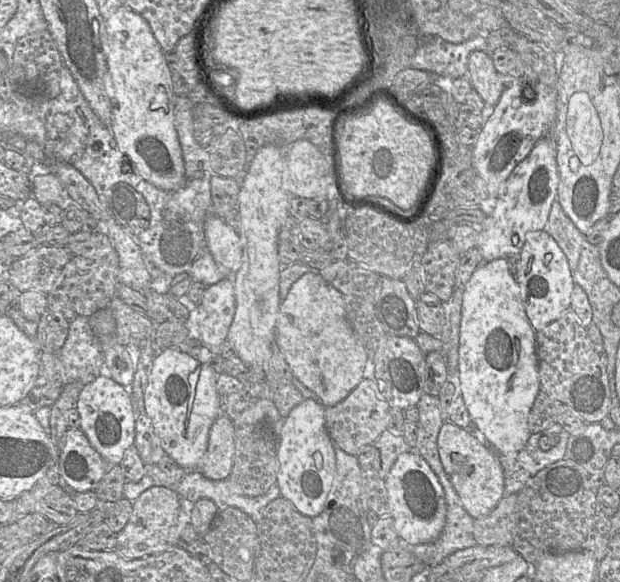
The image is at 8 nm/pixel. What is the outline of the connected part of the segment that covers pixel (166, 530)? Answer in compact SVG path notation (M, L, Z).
M153 485L142 492L132 506L128 522L116 536L115 551L126 559L142 558L172 549L181 539L183 528L191 523L193 502L182 499L172 487Z

